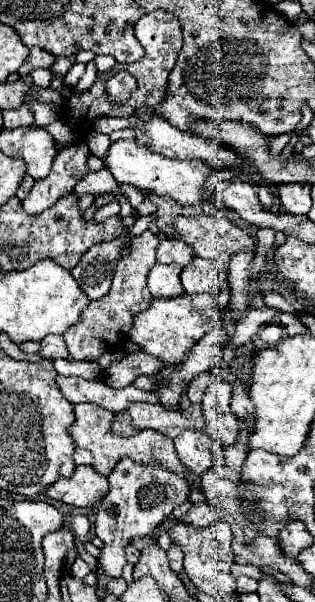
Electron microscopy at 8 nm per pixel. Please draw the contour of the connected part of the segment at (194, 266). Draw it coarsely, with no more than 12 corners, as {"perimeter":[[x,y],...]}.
{"perimeter":[[194,257],[182,271],[186,293],[230,303],[228,267]]}

